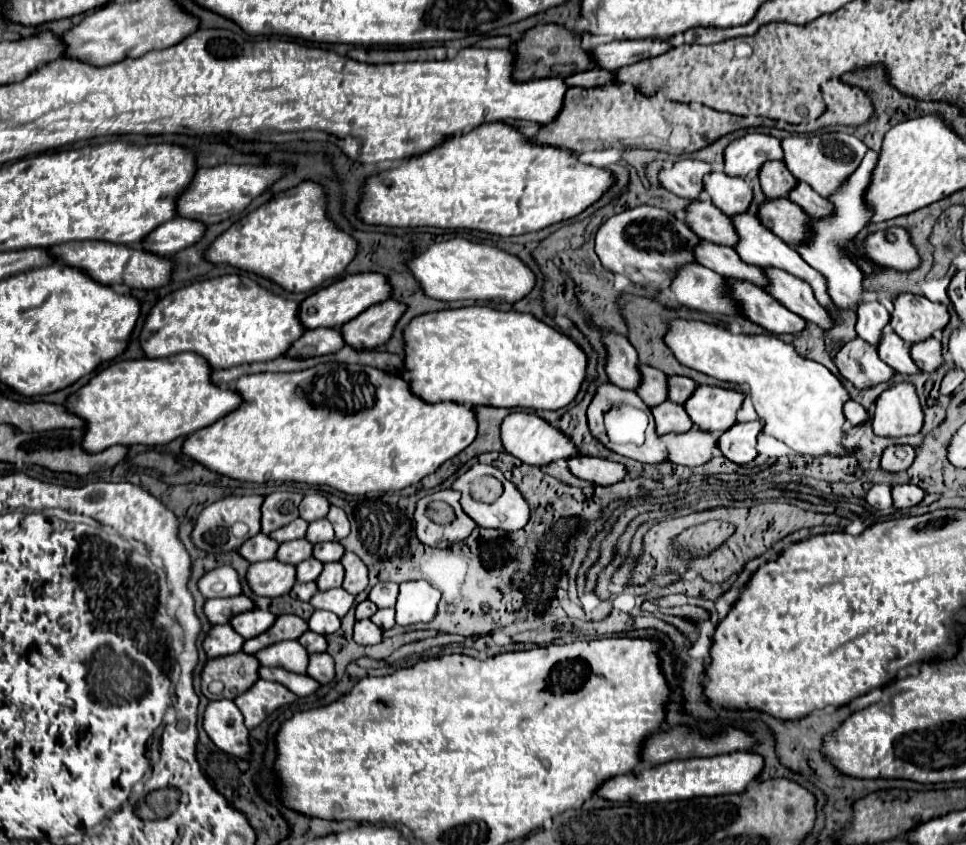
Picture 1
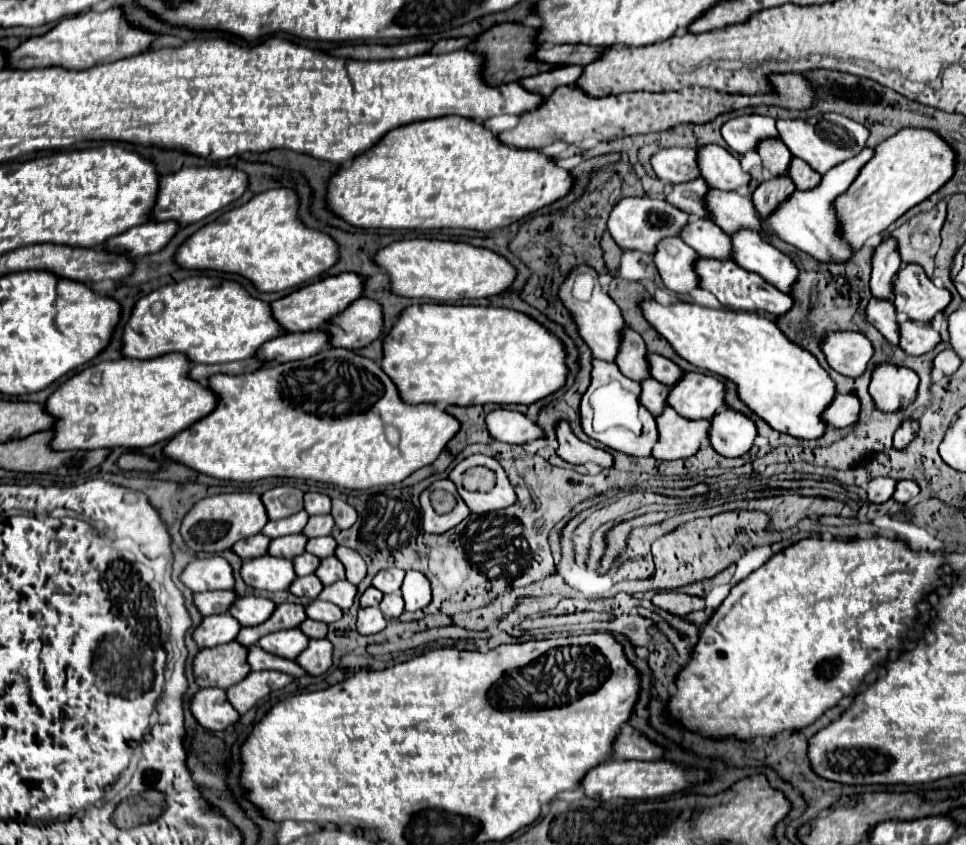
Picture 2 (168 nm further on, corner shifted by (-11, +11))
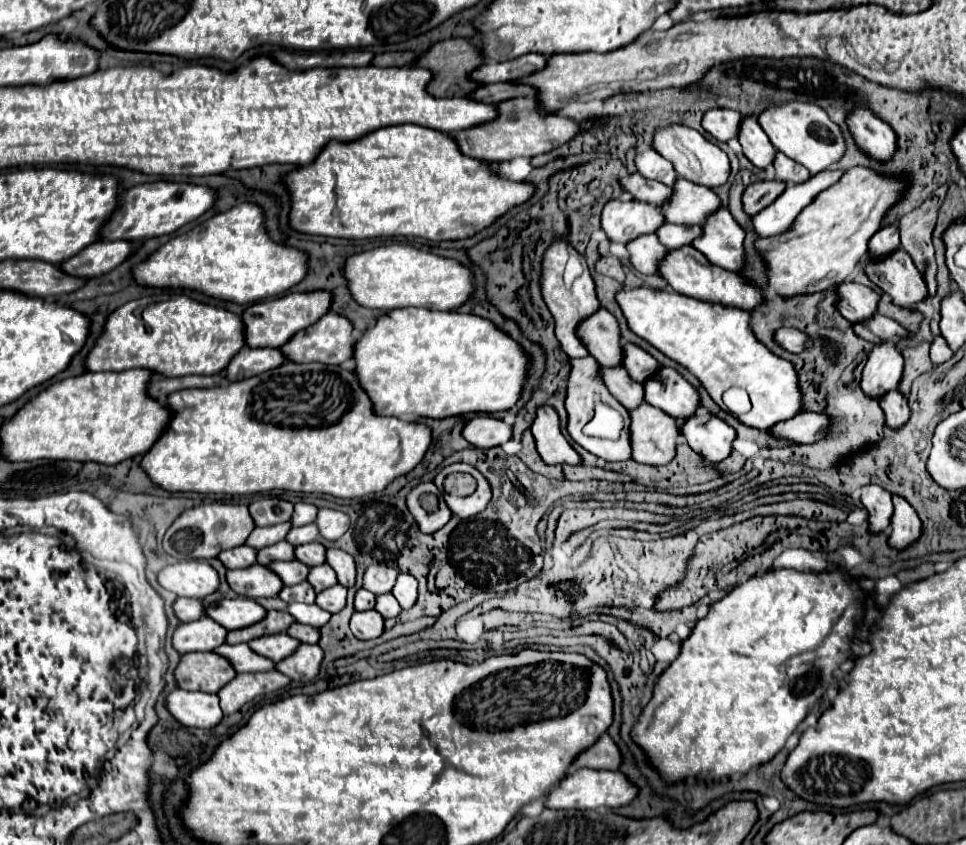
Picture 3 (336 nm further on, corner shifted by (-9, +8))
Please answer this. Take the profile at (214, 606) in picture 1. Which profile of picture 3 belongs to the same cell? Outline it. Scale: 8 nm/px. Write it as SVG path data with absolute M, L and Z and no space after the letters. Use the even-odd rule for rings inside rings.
M179 597L173 605L175 609L175 615L187 623L187 621L195 621L195 619L201 619L205 615L205 607L203 607L203 601L201 599L187 599L187 597Z

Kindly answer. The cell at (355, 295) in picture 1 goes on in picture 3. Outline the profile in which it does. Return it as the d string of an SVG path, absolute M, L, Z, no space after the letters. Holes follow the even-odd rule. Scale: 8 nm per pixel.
M317 289L309 293L289 293L279 299L251 305L243 313L247 345L249 347L283 347L295 333L317 323L317 319L331 309L331 303L333 303L333 295L329 291Z

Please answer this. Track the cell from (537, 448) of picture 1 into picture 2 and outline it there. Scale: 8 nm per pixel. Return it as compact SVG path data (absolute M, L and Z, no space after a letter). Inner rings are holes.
M497 408L485 416L487 432L491 438L507 444L525 444L527 440L537 440L543 438L543 430L527 420L521 412Z

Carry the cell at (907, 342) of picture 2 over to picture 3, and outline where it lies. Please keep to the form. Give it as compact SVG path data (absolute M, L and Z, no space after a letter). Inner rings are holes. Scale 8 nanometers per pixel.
M873 315L869 321L863 323L855 323L855 333L875 345L891 341L891 339L903 339L903 337L911 337L911 333L901 327L897 321L883 317L883 315Z

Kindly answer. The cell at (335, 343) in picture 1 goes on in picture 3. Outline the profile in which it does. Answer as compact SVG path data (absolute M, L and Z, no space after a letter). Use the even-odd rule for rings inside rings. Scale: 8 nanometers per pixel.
M245 347L241 349L241 353L237 353L237 357L233 357L233 361L229 363L227 369L227 377L229 381L237 381L237 379L245 379L245 377L253 377L257 373L275 369L279 365L283 365L287 361L287 357L283 355L281 349L251 349Z

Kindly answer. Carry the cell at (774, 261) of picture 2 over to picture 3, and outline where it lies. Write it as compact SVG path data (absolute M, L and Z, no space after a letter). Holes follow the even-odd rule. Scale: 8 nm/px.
M721 207L703 225L703 235L693 241L693 247L721 269L741 271L745 267L745 231L733 219L727 207Z

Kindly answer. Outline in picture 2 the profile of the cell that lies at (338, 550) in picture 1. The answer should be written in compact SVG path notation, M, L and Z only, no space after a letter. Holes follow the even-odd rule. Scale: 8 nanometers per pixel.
M323 536L323 538L311 538L305 546L305 552L309 554L315 554L317 558L327 558L327 556L333 556L337 548L337 542L333 536Z

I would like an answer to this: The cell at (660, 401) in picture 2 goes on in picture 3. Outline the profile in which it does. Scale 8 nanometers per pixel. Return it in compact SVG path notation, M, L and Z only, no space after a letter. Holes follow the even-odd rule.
M623 367L617 369L601 369L603 381L609 387L611 395L617 397L627 409L637 409L641 403L645 403L645 389L641 383L633 381L629 373Z

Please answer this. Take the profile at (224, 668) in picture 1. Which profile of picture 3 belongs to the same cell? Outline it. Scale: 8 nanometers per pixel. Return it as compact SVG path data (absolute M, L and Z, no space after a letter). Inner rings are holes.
M185 653L175 669L175 679L181 689L219 693L233 677L235 669L229 659L217 653Z

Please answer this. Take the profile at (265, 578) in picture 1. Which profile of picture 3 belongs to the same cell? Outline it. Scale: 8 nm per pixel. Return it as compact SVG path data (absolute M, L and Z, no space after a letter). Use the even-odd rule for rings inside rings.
M259 563L245 569L227 571L227 583L235 593L251 599L277 597L279 591L283 589L281 577L277 577L277 573Z

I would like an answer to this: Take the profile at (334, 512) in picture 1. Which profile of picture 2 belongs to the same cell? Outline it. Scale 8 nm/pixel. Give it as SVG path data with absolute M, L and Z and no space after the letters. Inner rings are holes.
M333 500L333 508L331 508L331 516L335 518L335 526L337 528L351 528L357 520L357 512L353 506L349 506L347 502L343 500Z

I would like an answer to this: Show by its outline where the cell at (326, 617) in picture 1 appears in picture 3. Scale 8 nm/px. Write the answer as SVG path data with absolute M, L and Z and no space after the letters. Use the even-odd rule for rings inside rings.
M291 603L287 611L295 617L297 623L313 625L317 629L321 629L331 619L331 613L325 611L325 609L321 609L315 603L311 603L311 605L307 605L307 603Z

